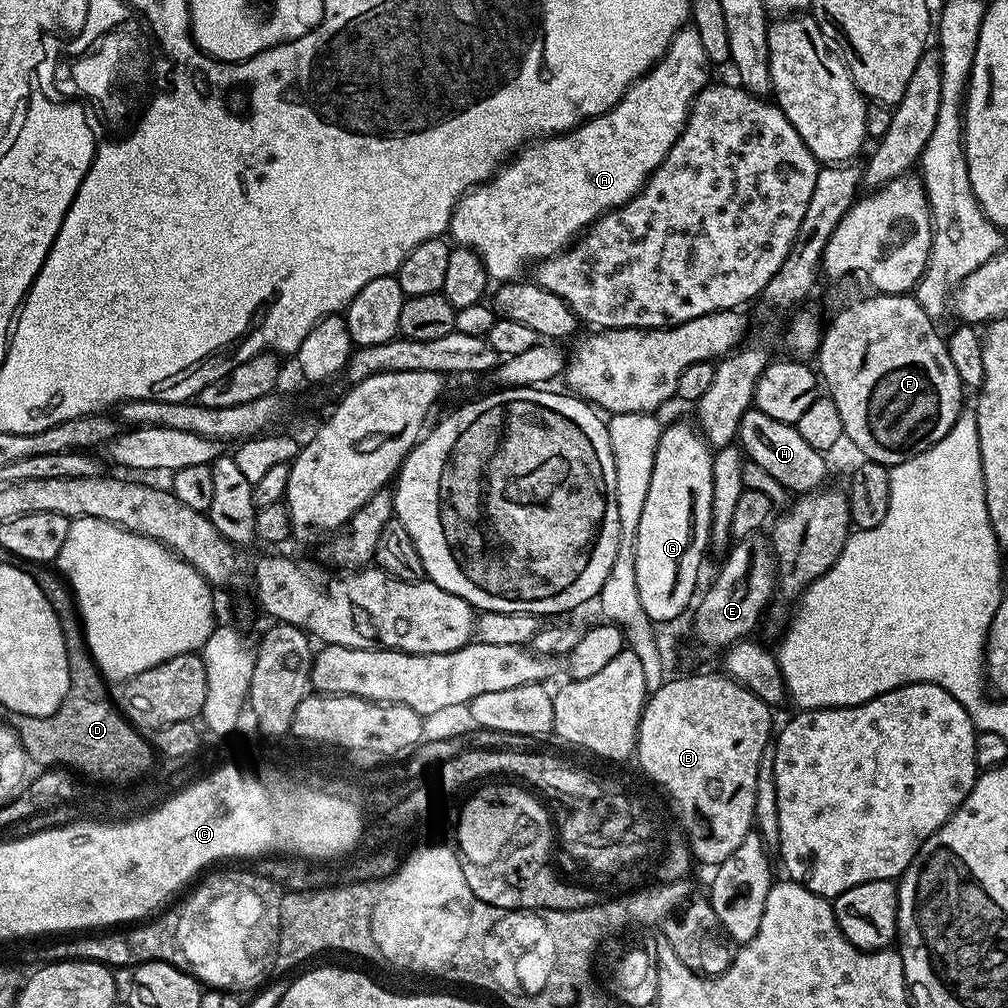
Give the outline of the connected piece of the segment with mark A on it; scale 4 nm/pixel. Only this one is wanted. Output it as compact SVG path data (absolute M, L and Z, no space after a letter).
M691 26L681 28L664 51L663 56L657 60L654 67L645 76L641 76L640 79L634 81L628 87L628 93L609 112L603 112L601 116L596 116L593 120L586 120L584 123L579 124L577 128L571 128L568 132L561 132L558 136L546 136L529 143L521 148L519 152L515 153L496 175L465 192L460 197L460 201L456 203L456 209L452 212L452 223L450 225L451 239L453 241L456 239L455 243L459 247L470 248L480 255L480 261L484 264L485 271L488 272L489 281L492 282L515 280L523 273L520 271L528 263L531 265L533 262L545 260L547 256L555 256L557 252L564 251L587 229L589 224L592 224L599 216L603 216L605 212L611 212L613 208L621 208L625 202L632 199L644 187L652 171L663 162L670 150L670 146L680 136L680 131L688 120L688 109L691 105L692 97L698 95L701 88L709 83L710 77L708 77L707 68L710 68L710 61L706 50L702 50L702 42L698 38L698 30Z

